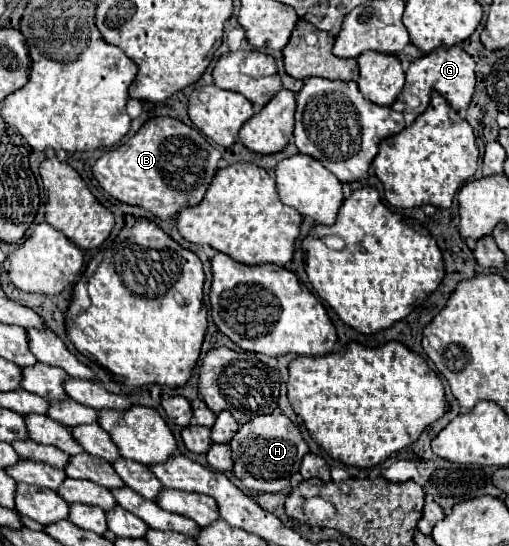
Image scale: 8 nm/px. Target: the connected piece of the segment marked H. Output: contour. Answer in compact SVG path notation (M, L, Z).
M282 413L260 415L256 419L246 421L230 441L234 475L242 481L246 489L278 493L290 485L290 479L300 469L302 457L308 453L308 445L304 443L300 429Z

